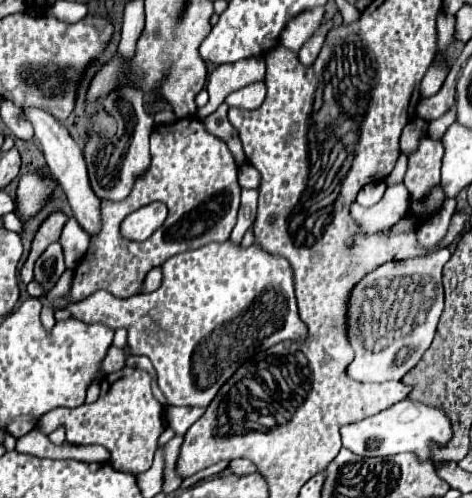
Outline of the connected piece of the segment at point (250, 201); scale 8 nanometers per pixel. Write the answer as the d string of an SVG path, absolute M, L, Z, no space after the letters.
M243 188L241 191L241 202L239 207L239 217L237 223L231 231L231 241L239 243L245 235L245 231L253 225L253 220L256 219L258 207L258 191L253 189Z

